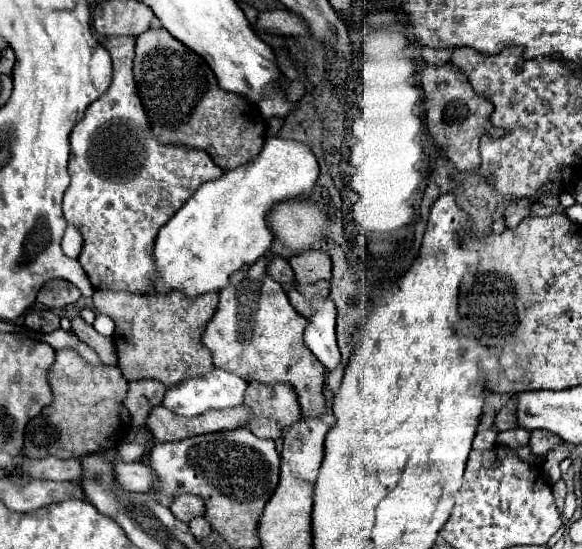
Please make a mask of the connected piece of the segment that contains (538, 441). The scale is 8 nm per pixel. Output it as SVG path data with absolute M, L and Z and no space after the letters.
M537 429L537 433L531 433L531 441L529 447L535 455L545 455L549 449L553 449L555 445L561 443L561 437L553 437L553 433L541 433L541 429Z

